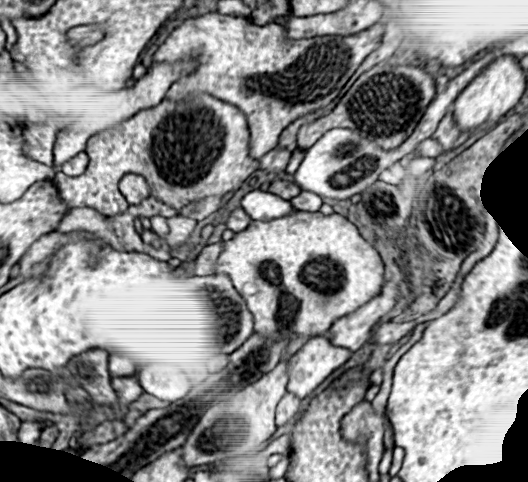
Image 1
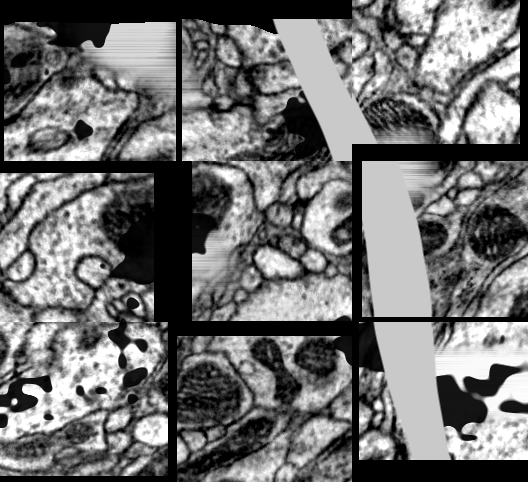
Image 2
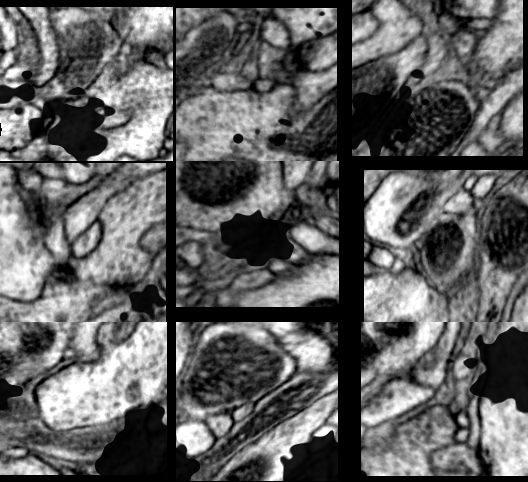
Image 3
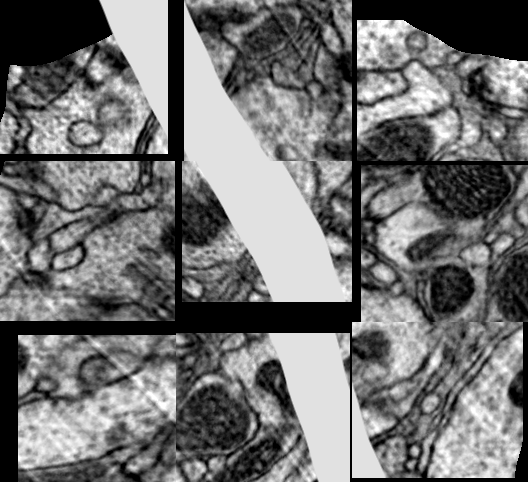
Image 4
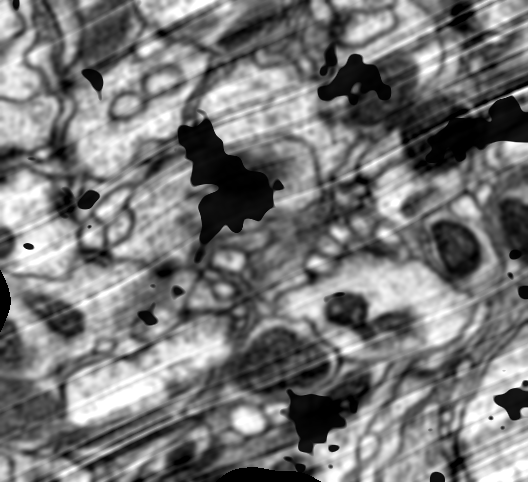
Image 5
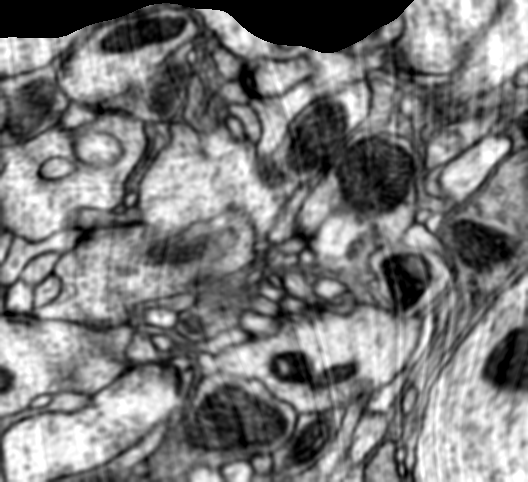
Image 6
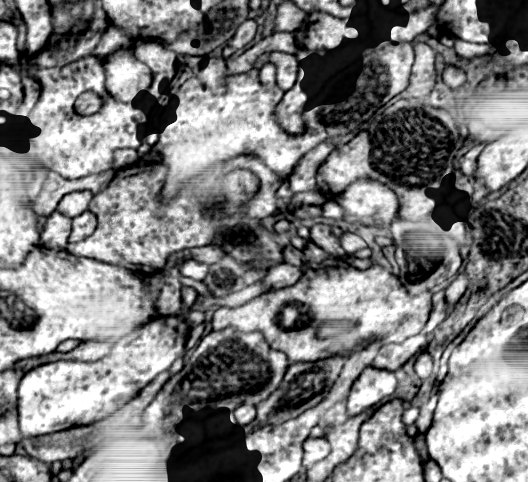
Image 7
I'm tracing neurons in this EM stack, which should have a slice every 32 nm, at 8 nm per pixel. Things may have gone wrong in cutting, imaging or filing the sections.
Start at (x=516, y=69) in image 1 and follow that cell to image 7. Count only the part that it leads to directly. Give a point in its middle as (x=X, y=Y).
(x=504, y=160)

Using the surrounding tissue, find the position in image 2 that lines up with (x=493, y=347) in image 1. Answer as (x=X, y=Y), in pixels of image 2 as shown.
(x=518, y=329)

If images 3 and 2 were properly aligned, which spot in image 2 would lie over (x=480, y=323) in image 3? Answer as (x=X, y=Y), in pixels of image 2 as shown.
(x=456, y=311)

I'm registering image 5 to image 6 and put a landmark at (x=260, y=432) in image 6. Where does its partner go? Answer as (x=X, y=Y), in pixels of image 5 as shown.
(x=300, y=375)

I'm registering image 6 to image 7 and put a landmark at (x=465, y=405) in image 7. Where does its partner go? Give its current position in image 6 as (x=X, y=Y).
(x=439, y=438)

